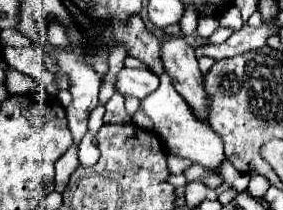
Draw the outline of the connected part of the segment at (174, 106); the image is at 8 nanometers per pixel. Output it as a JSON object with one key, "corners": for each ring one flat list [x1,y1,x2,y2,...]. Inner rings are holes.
{"corners":[[167,73,161,75,161,85,157,87,157,91,153,91,149,97,141,101,141,109,151,117,155,131,161,135,171,155,191,159,193,163,199,163,211,171,217,171,221,167,225,159,223,139,219,139,215,129,207,121,195,119,195,115,191,115,191,107,187,107,187,101,175,91,171,77]]}

